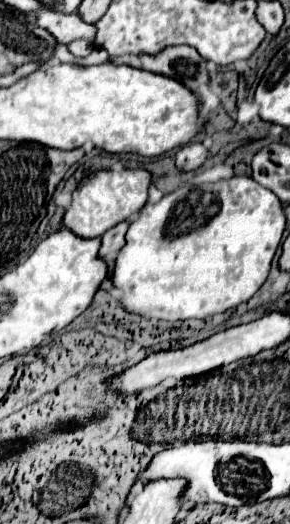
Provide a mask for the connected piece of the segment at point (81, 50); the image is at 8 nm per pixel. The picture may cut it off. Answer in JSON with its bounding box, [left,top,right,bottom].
[69,39,93,57]

